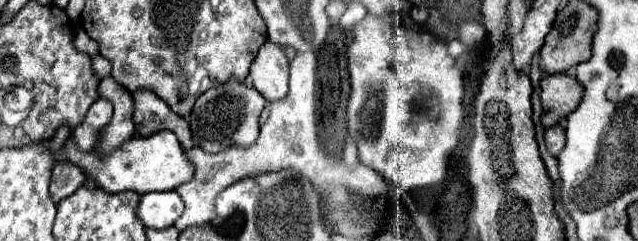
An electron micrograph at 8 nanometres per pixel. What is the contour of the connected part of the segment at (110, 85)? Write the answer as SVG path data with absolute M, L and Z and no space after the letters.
M110 75L102 77L98 89L100 89L100 95L106 95L106 99L114 101L112 123L108 123L100 131L100 137L98 137L96 145L92 147L92 153L98 153L100 157L106 157L114 149L118 149L118 145L132 139L136 129L134 129L134 123L132 123L132 99L130 99L130 93L120 83L116 83Z

